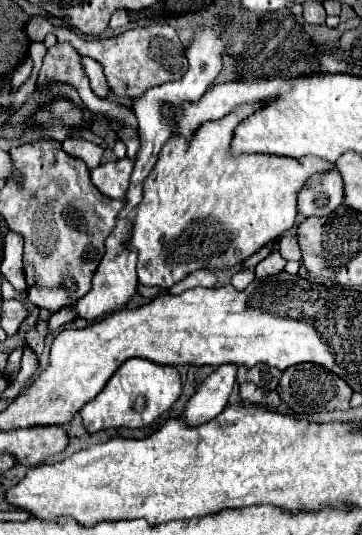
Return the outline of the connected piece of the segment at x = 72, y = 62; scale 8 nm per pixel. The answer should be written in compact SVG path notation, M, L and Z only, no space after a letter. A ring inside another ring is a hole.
M57 42L47 50L37 78L37 86L47 88L51 82L71 84L79 92L83 104L89 108L95 108L97 100L101 100L89 88L89 80L81 64L81 54L69 42Z

